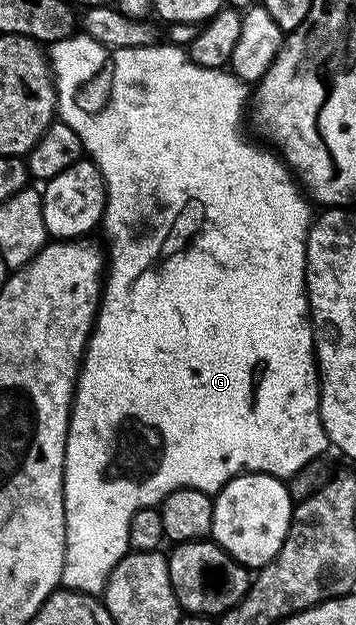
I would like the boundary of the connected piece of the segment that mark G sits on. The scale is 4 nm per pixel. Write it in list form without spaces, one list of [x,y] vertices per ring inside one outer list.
[[[75,34],[49,45],[48,59],[54,78],[57,119],[76,130],[85,155],[93,159],[106,183],[106,211],[101,227],[106,228],[106,240],[110,243],[108,267],[104,272],[94,331],[86,343],[78,382],[74,385],[62,467],[66,565],[62,568],[61,587],[98,596],[105,593],[106,577],[130,548],[128,526],[136,510],[161,505],[164,497],[181,488],[216,494],[233,476],[247,472],[267,472],[270,476],[289,478],[300,470],[300,466],[308,466],[308,462],[319,459],[322,451],[328,448],[326,431],[318,413],[320,377],[306,296],[306,243],[312,223],[312,204],[277,151],[266,146],[257,148],[246,137],[242,120],[244,124],[248,112],[248,88],[233,72],[202,68],[192,62],[185,47],[169,42],[150,44],[146,48],[105,48],[85,34]]]

